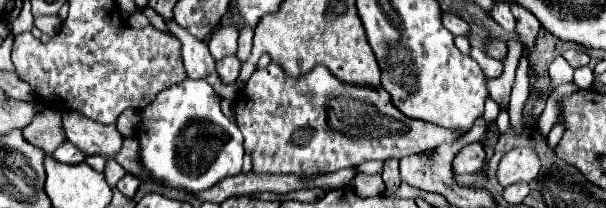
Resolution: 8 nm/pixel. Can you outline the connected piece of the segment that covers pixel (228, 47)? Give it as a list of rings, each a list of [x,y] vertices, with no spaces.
[[[221,20],[219,26],[213,30],[213,34],[207,40],[207,48],[209,48],[211,56],[215,60],[221,60],[229,54],[235,54],[237,52],[237,36],[239,36],[237,24]]]

